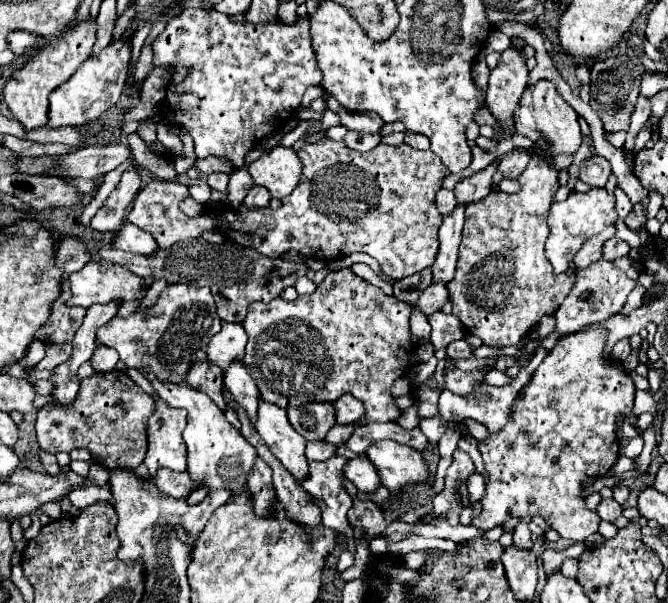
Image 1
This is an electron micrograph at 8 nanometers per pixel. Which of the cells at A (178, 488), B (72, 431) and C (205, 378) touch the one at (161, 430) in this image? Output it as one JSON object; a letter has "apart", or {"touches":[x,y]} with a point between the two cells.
{"A":{"touches":[167,468]},"B":{"touches":[146,434]},"C":"apart"}

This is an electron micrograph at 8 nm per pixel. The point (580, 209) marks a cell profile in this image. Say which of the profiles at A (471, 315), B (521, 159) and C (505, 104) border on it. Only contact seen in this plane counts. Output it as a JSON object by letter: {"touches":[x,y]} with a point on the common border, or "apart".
{"A":{"touches":[545,243]},"B":"apart","C":"apart"}

